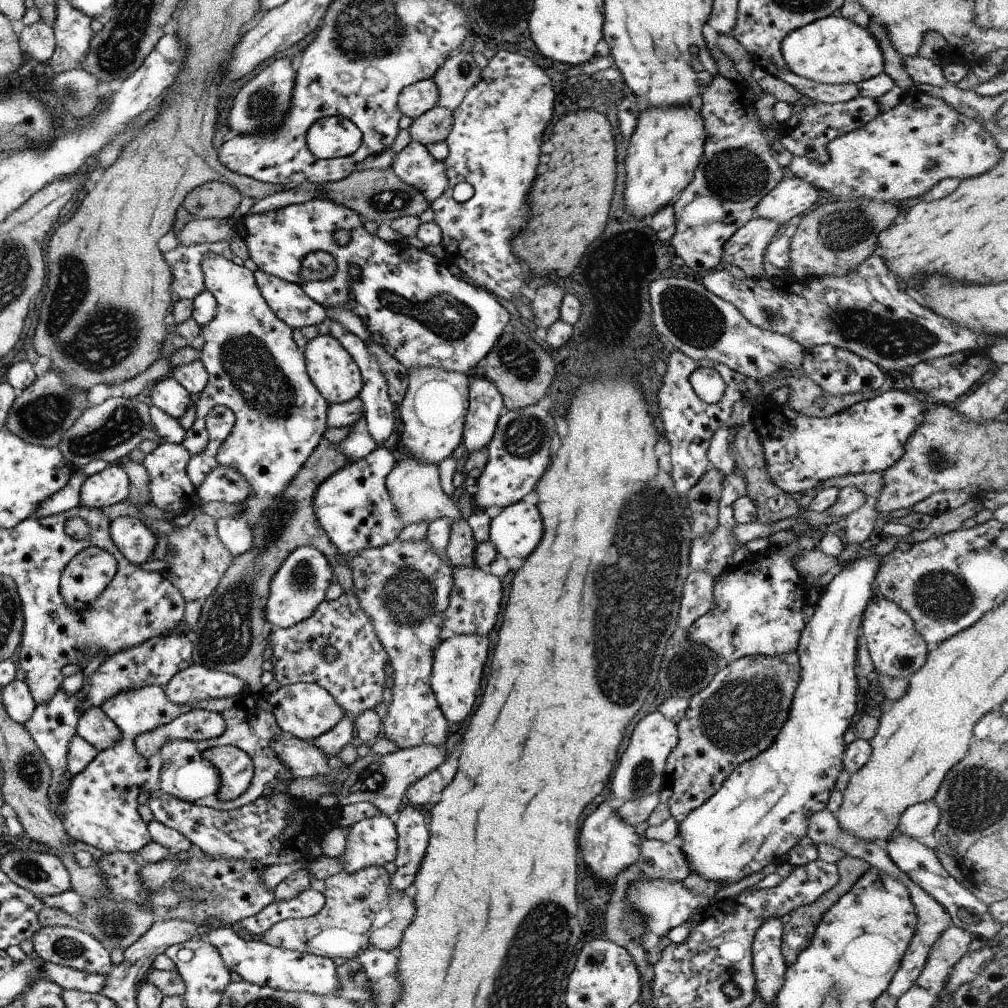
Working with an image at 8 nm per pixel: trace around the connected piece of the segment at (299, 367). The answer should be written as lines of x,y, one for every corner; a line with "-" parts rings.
204,254
202,272
205,276
206,289
217,300
218,310
214,320
201,327
206,342
201,350
200,360
209,374
209,379
196,403
196,420
186,431
186,438
181,443
191,455
204,452
208,448
209,441
205,426
208,412
218,405
226,406
234,412
234,428
226,438
226,442
220,446
216,458
219,466
228,466
240,472
252,490
244,502
236,503
242,504
242,514
238,514
236,518
217,517
216,530
222,544
236,557
252,548
254,528
262,522
264,512
270,508
270,504
277,503
278,494
282,492
285,494
286,486
294,480
298,470
304,466
304,462
322,440
324,432
328,429
326,411
329,404
322,398
322,394
308,376
304,351
296,345
292,337
293,328
282,322
270,310
262,298
254,273
244,265
239,266
220,254

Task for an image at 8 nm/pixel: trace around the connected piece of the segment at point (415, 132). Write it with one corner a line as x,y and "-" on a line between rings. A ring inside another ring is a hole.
436,106
415,118
407,129
411,140
424,146
445,141
453,126
452,112

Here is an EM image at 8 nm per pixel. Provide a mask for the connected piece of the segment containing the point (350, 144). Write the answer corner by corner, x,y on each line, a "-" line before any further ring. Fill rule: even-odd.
334,116
321,118
310,126
306,140
314,158
338,159
355,153
362,136
350,119

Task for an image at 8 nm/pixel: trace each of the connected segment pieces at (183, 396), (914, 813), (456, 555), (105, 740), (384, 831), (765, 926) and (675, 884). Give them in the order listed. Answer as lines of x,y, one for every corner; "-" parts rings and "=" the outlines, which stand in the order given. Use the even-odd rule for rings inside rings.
168,376
158,380
150,391
153,406
164,410
172,418
179,420
193,403
190,393
174,377
=
934,800
925,801
909,807
902,814
897,832
918,840
918,838
935,834
940,818
941,813
=
464,518
452,522
446,554
452,566
474,566
474,550
478,546
470,524
=
98,706
90,707
90,710
86,710
79,717
77,734
94,746
98,752
112,748
122,736
120,728
=
378,814
370,818
364,818
353,824
346,838
346,850
339,860
344,864
344,870
354,874
362,868
369,866
384,866
386,862
392,862
397,857
397,830
395,822
388,815
=
771,917
757,929
752,946
755,991
768,1006
775,1000
785,980
788,964
781,949
786,933
782,918
=
639,879
633,881
626,890
625,902
629,908
637,913
643,921
643,935
641,936
641,946
648,952
648,958
652,966
658,963
661,950
659,942
669,932
683,923
686,923
697,909
711,907
712,896
694,895
692,891
683,886
682,881
670,881
667,879

